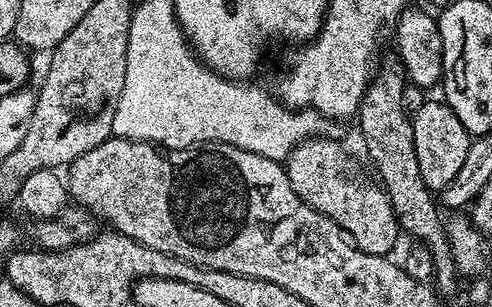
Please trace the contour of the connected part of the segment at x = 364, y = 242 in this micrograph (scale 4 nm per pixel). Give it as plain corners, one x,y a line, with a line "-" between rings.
314,137
313,140
306,140
304,143
298,144
287,156
284,167
288,174
288,182
292,182
292,190
296,190
298,197
310,208
324,212
329,220
336,222
358,249
377,256
387,257
392,254
390,252
402,231
398,226
398,219
391,208
391,202
386,196
385,189
355,178
358,174
355,162
346,160
343,148
334,141
333,137

